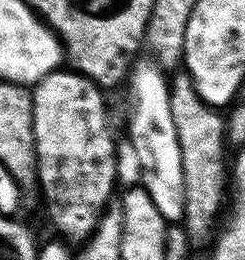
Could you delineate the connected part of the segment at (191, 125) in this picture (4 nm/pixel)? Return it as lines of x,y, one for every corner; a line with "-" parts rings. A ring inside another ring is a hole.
188,74
172,76
169,83
171,117
175,121
175,133
181,146
182,169
186,183
186,203
183,226
190,244
210,242
213,226
221,215
225,203
225,137
227,119
216,107
208,107
193,88

